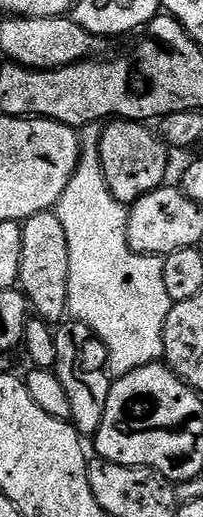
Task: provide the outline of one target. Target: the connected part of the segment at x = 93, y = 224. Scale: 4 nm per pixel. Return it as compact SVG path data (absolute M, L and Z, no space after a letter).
M95 134L84 135L80 160L54 208L56 216L66 229L66 245L70 245L70 277L68 278L68 310L71 318L84 323L108 348L108 373L113 380L120 379L139 367L145 367L164 358L164 326L173 302L162 282L164 259L158 255L135 255L126 237L128 207L116 200L106 185L102 173L100 145Z

